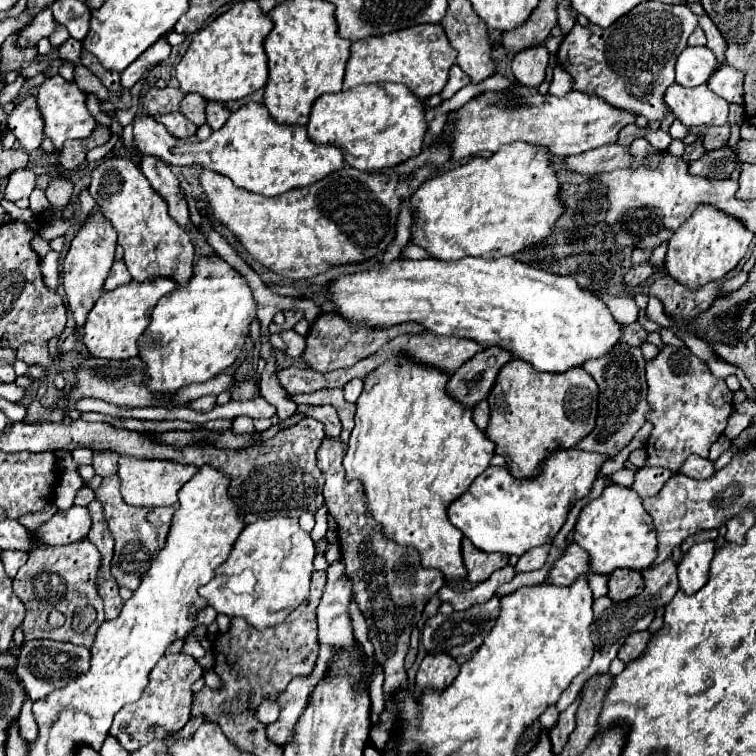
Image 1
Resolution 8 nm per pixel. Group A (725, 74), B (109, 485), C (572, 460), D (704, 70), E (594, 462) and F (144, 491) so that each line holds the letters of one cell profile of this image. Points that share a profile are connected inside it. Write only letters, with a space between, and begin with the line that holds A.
A
B
C E
D
F

